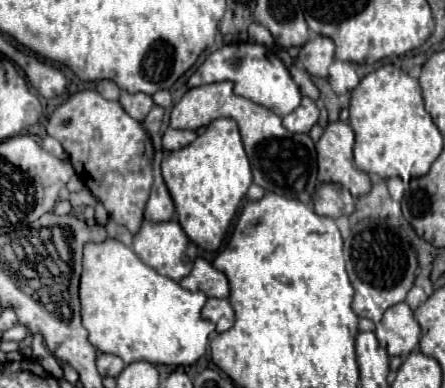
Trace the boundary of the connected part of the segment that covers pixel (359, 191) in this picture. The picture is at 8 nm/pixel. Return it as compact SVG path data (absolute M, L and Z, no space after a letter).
M331 122L317 142L319 182L333 182L347 188L355 198L371 190L369 174L353 166L355 134L345 122Z

